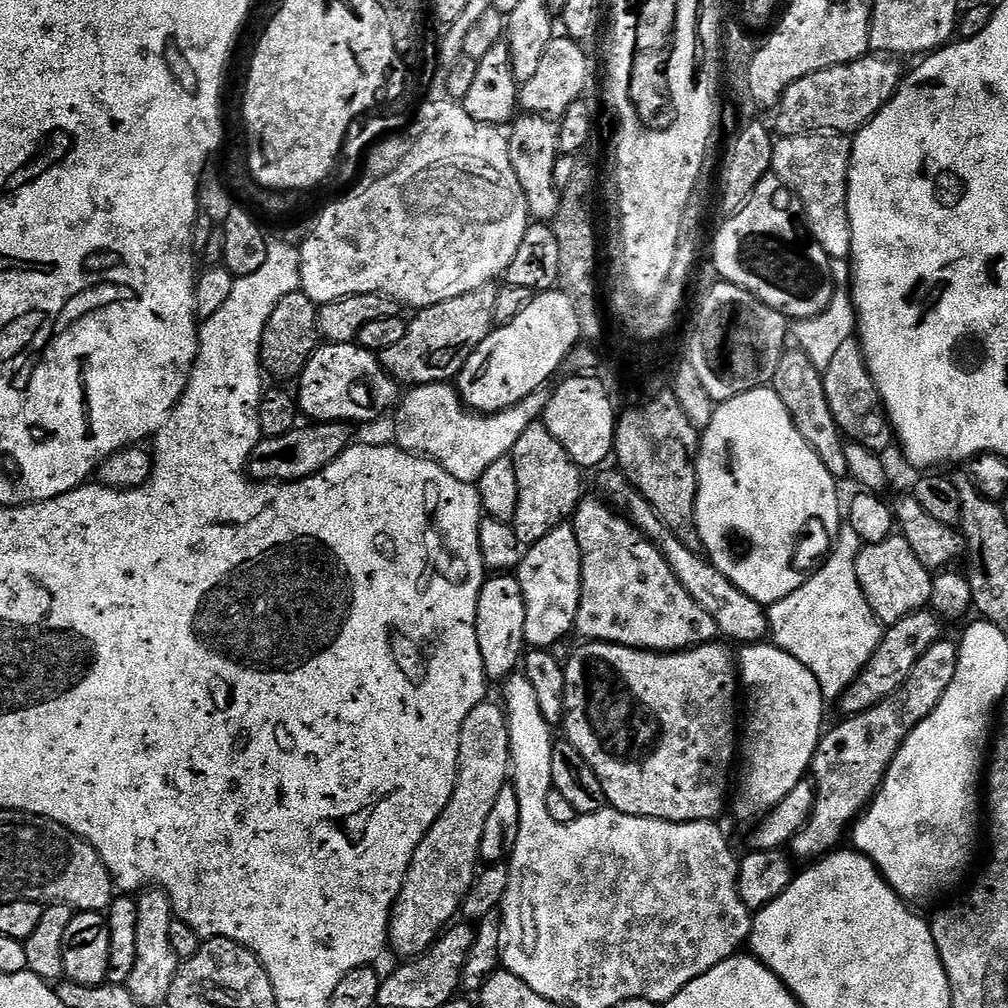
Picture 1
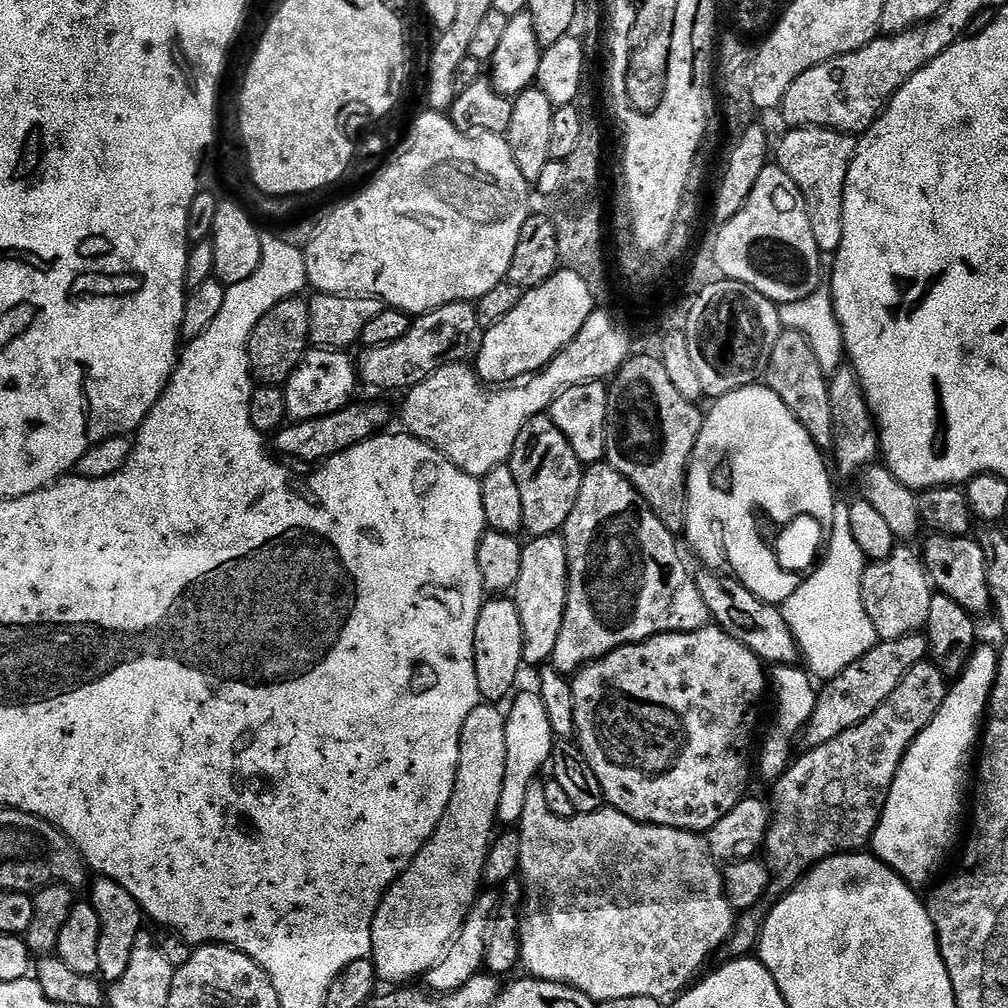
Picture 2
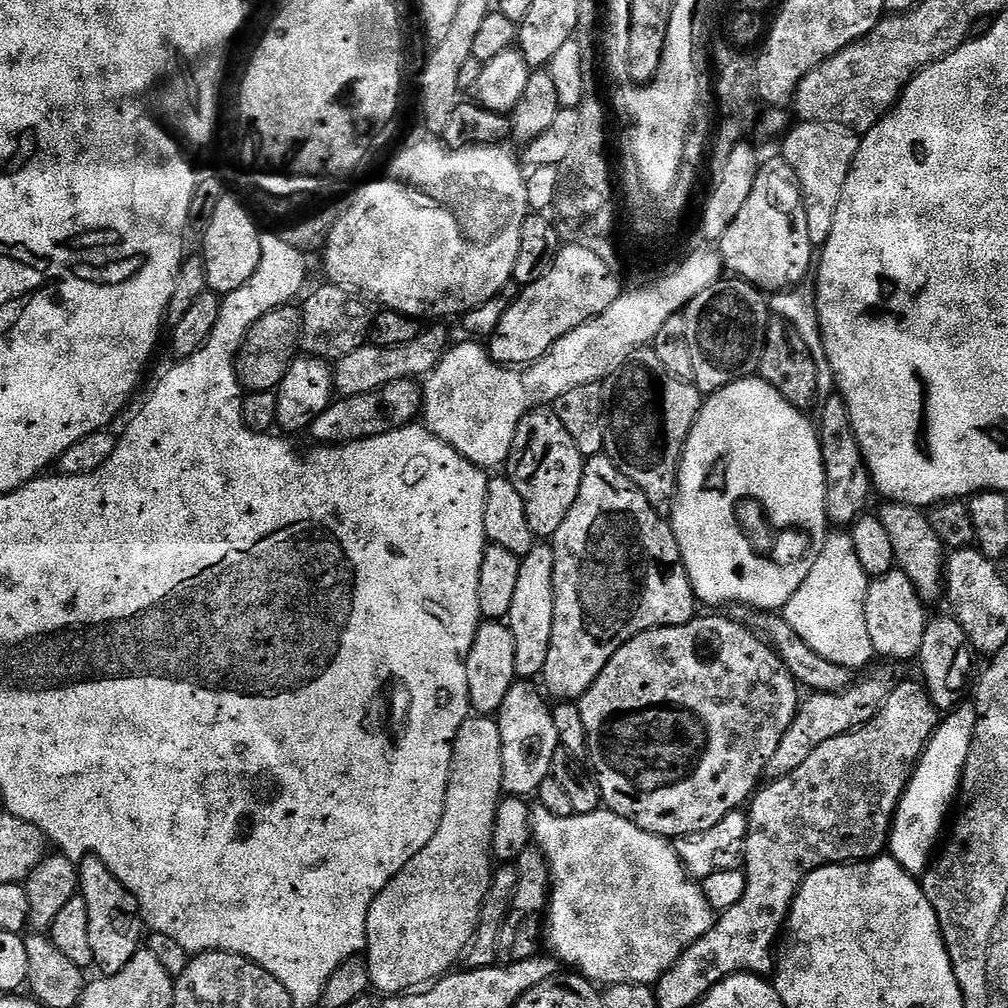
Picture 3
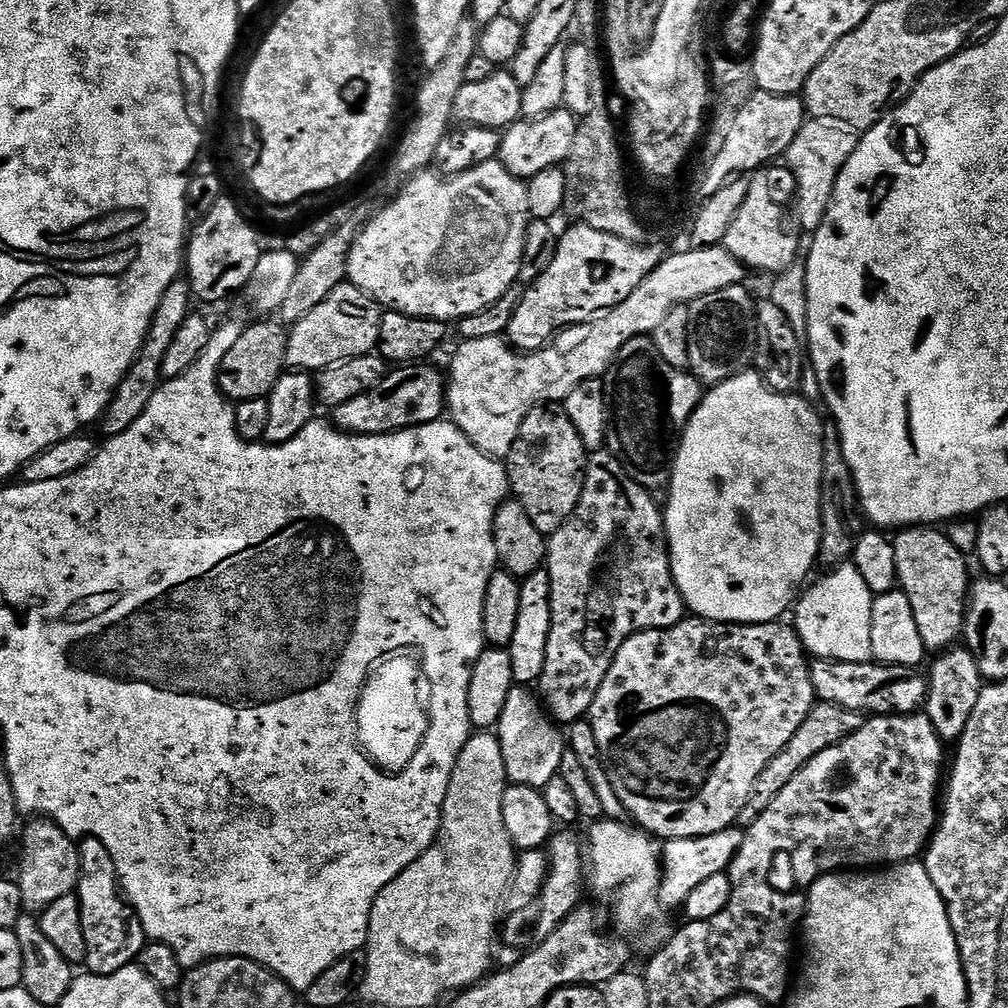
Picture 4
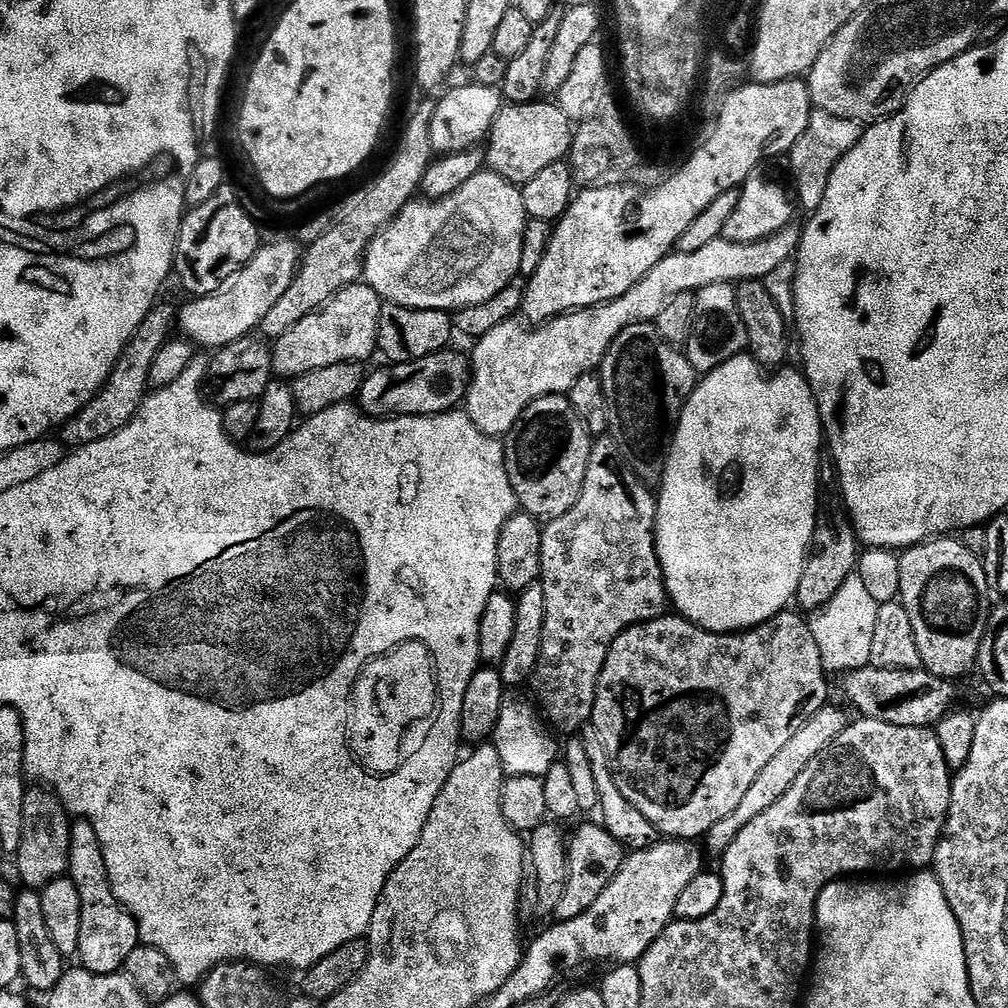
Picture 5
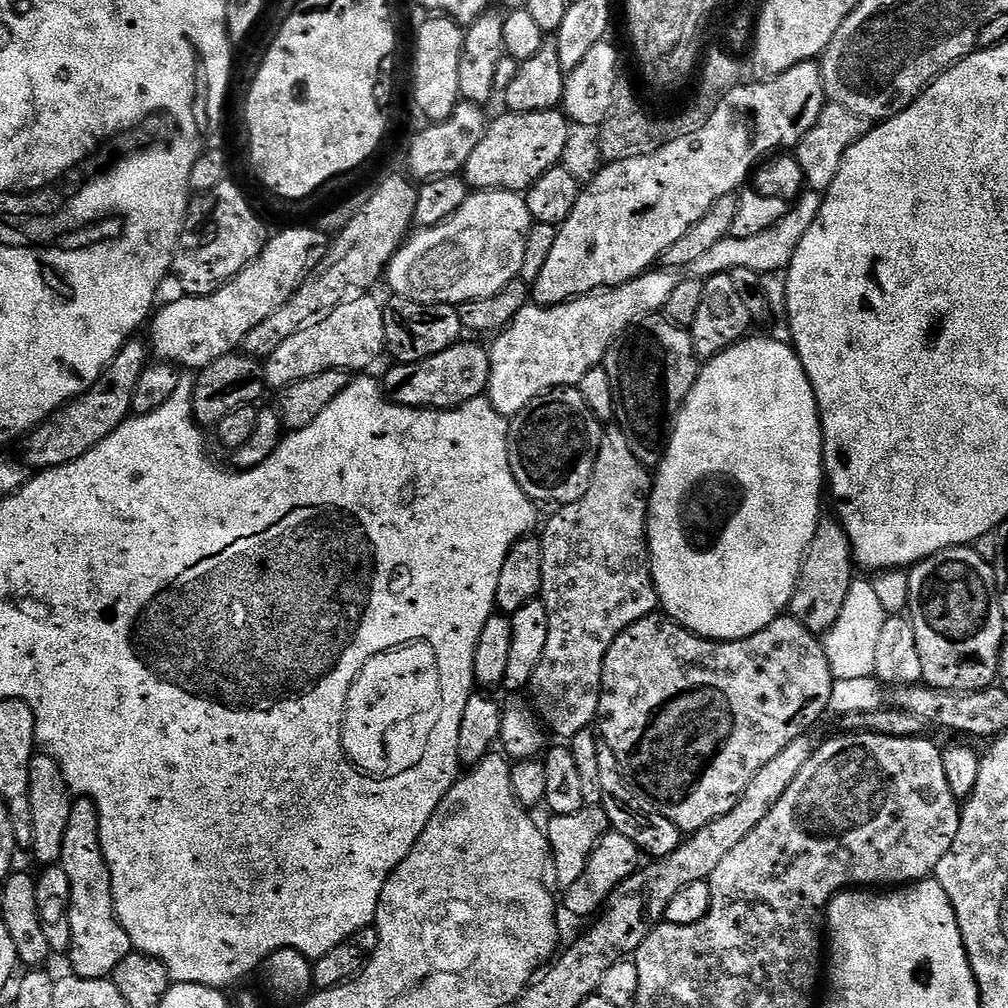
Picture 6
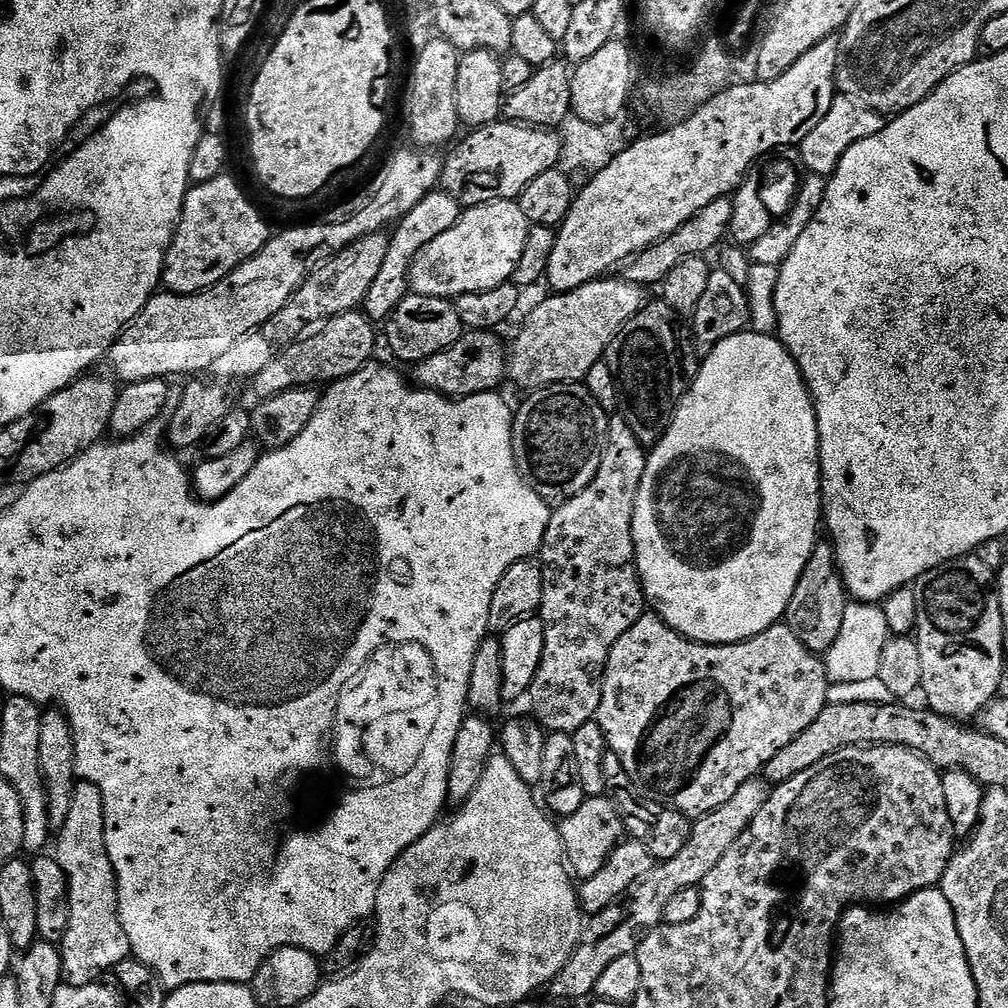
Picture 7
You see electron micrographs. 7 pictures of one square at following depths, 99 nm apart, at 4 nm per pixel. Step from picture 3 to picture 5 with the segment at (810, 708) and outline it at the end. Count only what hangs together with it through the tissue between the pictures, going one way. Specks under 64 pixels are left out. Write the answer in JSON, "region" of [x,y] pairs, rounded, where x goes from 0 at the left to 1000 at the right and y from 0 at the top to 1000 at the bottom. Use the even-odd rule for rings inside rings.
{"region":[[[818,700],[815,704],[812,704],[812,708],[808,708],[808,712],[804,712],[804,716],[800,716],[800,720],[796,720],[796,724],[792,724],[792,728],[788,728],[788,732],[784,732],[784,736],[780,736],[780,740],[776,740],[772,748],[768,748],[767,754],[757,762],[756,768],[748,772],[744,784],[740,784],[740,792],[732,796],[732,804],[728,804],[724,812],[716,812],[712,819],[703,823],[700,830],[703,846],[719,845],[724,835],[728,835],[728,831],[732,831],[732,827],[736,827],[736,823],[740,823],[740,819],[744,819],[748,812],[752,812],[752,808],[760,808],[760,804],[764,804],[764,800],[768,800],[768,796],[772,796],[772,792],[776,792],[776,788],[780,788],[780,784],[784,784],[784,780],[792,776],[792,768],[796,768],[796,764],[800,764],[800,760],[804,760],[804,756],[808,756],[808,752],[812,752],[815,744],[827,740],[827,736],[835,732],[835,724],[841,722],[843,710],[840,710],[835,703],[825,701]]]}

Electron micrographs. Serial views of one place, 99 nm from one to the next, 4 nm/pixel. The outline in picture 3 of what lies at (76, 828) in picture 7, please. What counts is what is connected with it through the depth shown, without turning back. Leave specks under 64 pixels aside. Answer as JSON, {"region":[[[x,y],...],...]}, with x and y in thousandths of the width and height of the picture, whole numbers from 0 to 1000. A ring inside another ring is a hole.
{"region":[[[85,849],[78,854],[77,864],[77,888],[85,895],[85,911],[89,913],[91,955],[99,968],[112,968],[133,950],[135,944],[140,943],[145,918],[139,912],[139,900],[131,884],[95,849]]]}

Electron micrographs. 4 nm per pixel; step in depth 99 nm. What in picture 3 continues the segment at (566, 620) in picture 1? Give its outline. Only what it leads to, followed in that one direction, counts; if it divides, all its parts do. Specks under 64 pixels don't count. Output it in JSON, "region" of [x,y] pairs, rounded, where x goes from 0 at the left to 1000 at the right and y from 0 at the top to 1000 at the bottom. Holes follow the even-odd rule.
{"region":[[[533,539],[526,550],[517,555],[514,578],[502,618],[510,629],[510,665],[513,672],[520,677],[539,672],[550,629],[550,546],[543,539]]]}

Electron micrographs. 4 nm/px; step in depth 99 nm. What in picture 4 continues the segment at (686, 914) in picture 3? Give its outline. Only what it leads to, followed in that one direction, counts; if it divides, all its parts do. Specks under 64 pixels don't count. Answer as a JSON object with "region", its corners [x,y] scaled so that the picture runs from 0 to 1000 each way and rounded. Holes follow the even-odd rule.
{"region":[[[602,812],[584,816],[583,830],[577,833],[577,852],[582,880],[589,888],[607,896],[607,909],[612,919],[623,925],[635,925],[639,921],[639,913],[647,909],[647,896],[650,898],[653,893],[657,845],[646,828],[623,819]]]}

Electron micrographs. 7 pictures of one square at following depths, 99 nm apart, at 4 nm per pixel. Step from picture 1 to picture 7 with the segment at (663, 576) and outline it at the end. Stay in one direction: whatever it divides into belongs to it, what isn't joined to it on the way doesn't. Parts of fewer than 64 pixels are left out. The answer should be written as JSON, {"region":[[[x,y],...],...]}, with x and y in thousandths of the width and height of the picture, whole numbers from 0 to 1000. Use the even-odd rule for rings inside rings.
{"region":[[[608,412],[603,419],[603,438],[601,438],[601,446],[597,450],[597,462],[593,462],[593,470],[589,470],[589,474],[585,478],[585,482],[581,482],[581,486],[577,486],[569,494],[559,497],[549,507],[544,519],[544,525],[534,549],[536,560],[540,563],[540,595],[536,598],[534,608],[536,616],[540,618],[540,644],[538,645],[538,657],[534,661],[534,669],[530,669],[530,677],[524,686],[523,693],[528,694],[529,707],[527,706],[527,709],[532,717],[545,727],[569,727],[573,724],[573,720],[581,720],[581,716],[585,716],[590,711],[597,692],[595,676],[599,673],[599,662],[605,653],[605,645],[609,641],[609,637],[613,637],[613,633],[617,633],[617,629],[621,629],[621,625],[625,625],[625,621],[629,621],[629,617],[633,617],[633,613],[640,610],[641,596],[639,582],[635,580],[635,570],[631,561],[631,543],[629,542],[627,519],[629,518],[629,494],[633,494],[633,482],[637,482],[637,470],[641,470],[642,457],[643,448],[640,441],[633,438],[629,427],[625,427],[625,423],[619,418],[618,412]]]}

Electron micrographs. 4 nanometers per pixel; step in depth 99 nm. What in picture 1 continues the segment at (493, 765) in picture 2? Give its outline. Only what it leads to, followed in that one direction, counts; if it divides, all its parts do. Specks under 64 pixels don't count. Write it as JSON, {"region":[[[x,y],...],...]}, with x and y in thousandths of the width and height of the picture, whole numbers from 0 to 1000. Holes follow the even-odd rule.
{"region":[[[487,696],[470,700],[470,704],[462,708],[462,716],[458,716],[456,763],[450,788],[435,815],[427,819],[415,843],[411,843],[407,863],[389,900],[385,932],[388,943],[401,948],[397,950],[412,950],[422,944],[433,930],[453,912],[462,887],[474,868],[472,857],[476,853],[482,812],[494,788],[505,781],[507,757],[504,711],[499,701]]]}

